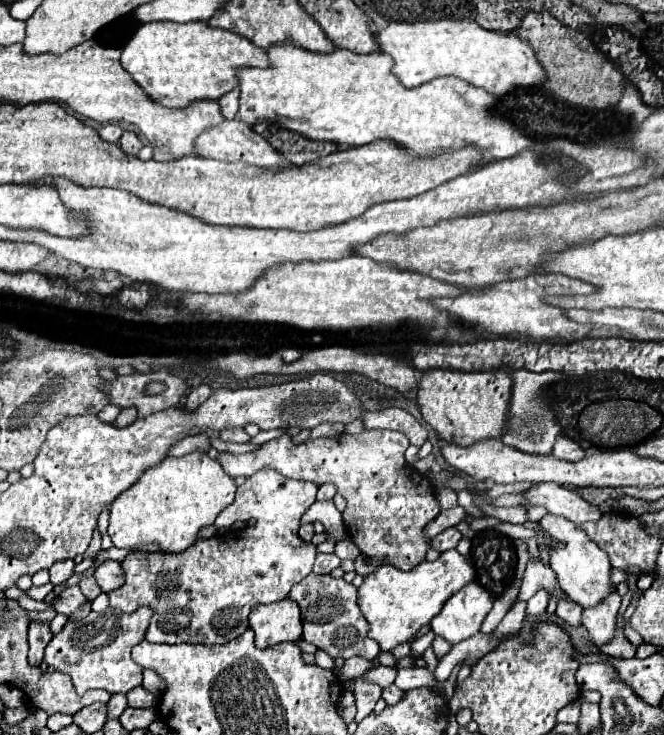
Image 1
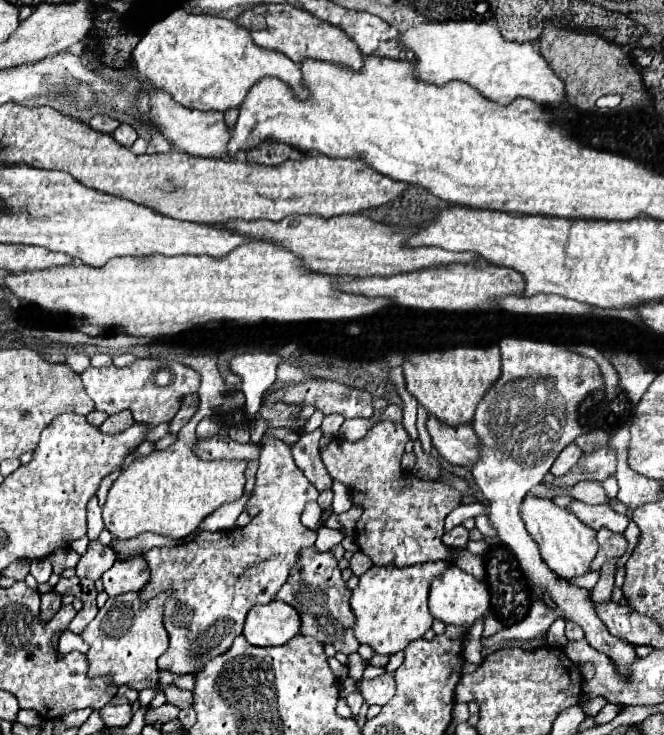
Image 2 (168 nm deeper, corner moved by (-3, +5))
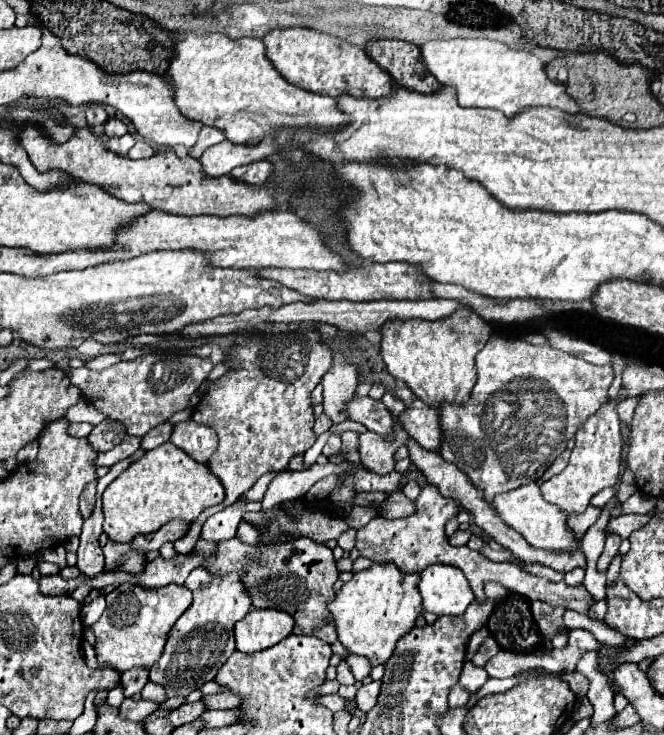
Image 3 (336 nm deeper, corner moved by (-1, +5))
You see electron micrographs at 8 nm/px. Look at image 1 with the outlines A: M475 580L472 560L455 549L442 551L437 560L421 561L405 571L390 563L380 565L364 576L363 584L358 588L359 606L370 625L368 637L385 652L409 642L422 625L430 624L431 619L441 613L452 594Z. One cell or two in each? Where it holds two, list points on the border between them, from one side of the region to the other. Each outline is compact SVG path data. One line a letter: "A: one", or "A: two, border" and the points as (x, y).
A: one

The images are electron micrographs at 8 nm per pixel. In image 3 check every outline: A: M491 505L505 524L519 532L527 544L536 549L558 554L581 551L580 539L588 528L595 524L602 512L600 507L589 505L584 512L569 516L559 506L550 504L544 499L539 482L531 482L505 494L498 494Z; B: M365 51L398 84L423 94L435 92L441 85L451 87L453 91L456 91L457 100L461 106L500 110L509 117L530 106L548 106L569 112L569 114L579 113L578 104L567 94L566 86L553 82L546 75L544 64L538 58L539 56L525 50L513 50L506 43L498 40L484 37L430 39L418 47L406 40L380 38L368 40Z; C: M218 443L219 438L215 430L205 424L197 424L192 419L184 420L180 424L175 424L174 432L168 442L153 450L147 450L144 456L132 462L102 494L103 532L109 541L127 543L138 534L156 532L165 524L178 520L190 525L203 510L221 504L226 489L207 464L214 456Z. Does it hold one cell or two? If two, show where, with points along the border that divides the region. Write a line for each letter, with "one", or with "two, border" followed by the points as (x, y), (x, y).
A: two, border (570, 516), (569, 524), (571, 530), (579, 539)
B: two, border (420, 47), (419, 50), (424, 67), (441, 84)
C: two, border (169, 441), (183, 449), (197, 461), (206, 463)

